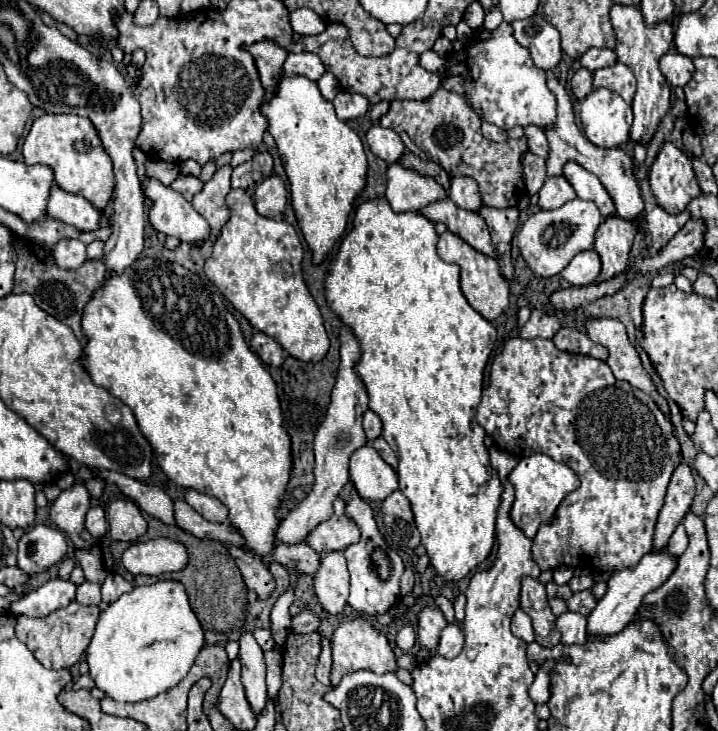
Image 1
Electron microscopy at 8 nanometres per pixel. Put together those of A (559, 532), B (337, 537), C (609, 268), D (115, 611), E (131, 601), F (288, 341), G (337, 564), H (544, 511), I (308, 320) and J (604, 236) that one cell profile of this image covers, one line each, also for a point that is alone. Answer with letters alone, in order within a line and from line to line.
A
B
C J
D E
F I
G
H

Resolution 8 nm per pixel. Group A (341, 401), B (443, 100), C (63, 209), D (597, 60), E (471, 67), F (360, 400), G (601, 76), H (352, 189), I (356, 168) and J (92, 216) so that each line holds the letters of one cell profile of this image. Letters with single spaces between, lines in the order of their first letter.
A F
B
C J
D
E
G
H I

